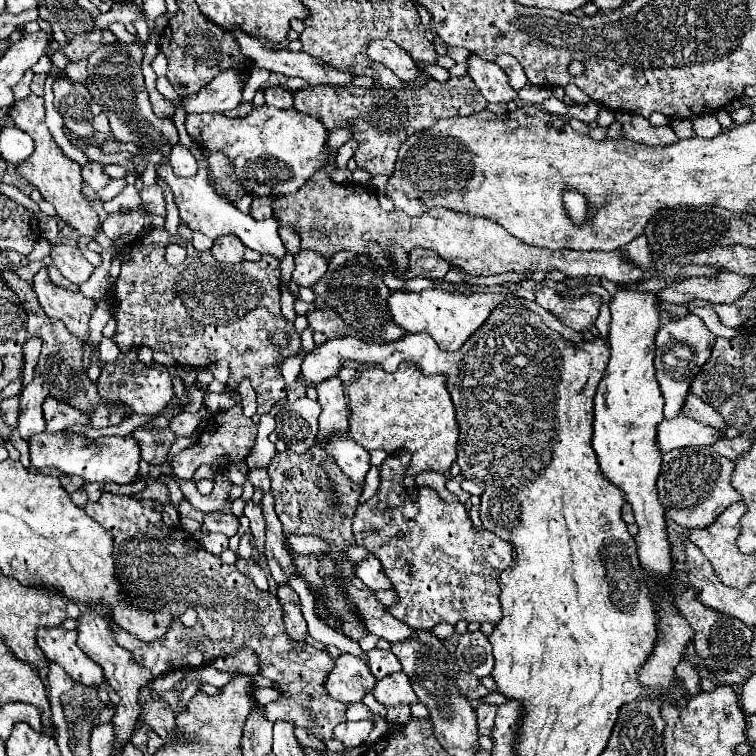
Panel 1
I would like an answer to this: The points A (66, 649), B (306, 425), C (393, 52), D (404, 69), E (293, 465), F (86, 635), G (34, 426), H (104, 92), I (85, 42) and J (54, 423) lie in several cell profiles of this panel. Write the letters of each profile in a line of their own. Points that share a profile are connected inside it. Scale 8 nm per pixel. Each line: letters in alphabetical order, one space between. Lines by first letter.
A
B
C D
E
F
G
H
I
J

